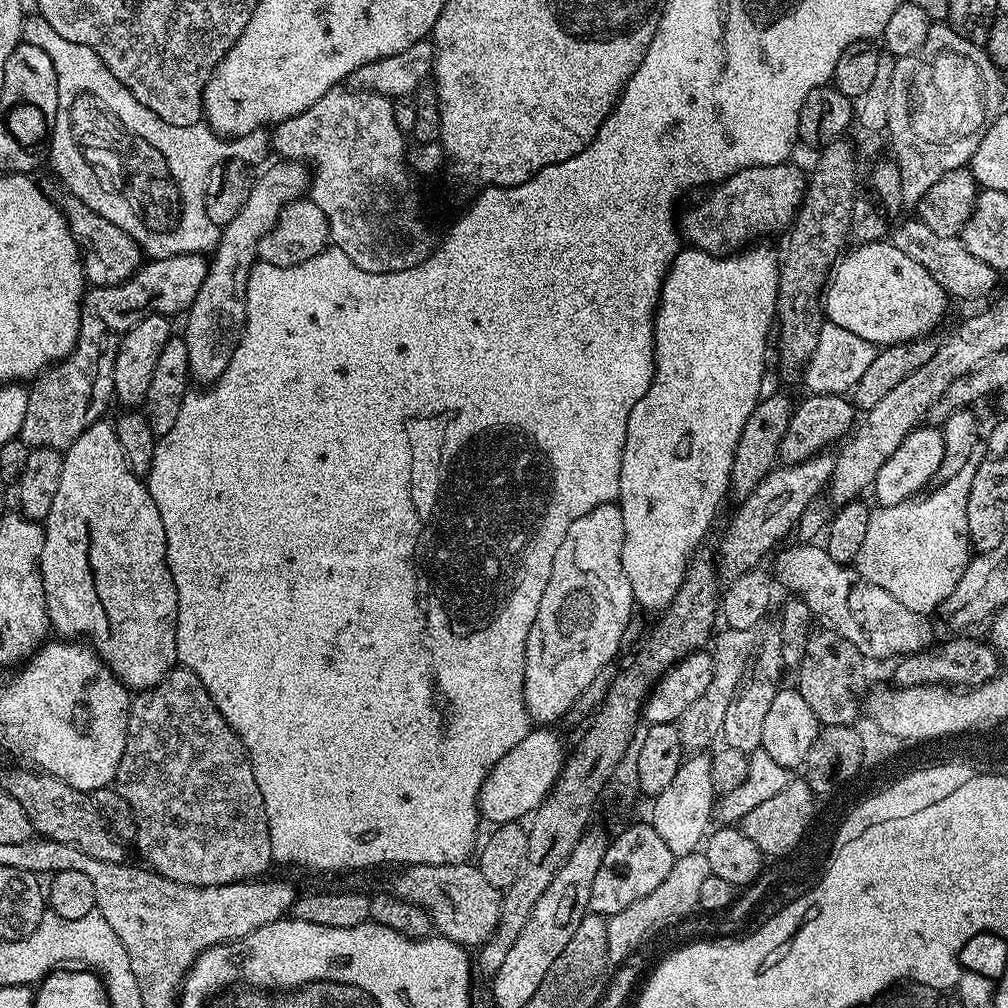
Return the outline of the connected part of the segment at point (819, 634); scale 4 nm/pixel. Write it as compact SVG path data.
M821 626L820 629L809 631L808 633L809 650L803 656L803 660L798 667L798 682L796 682L797 691L799 691L810 708L819 718L821 725L853 725L856 722L858 712L862 710L858 706L857 696L865 691L866 676L864 674L864 664L866 658L852 644L846 642L836 632L827 626Z

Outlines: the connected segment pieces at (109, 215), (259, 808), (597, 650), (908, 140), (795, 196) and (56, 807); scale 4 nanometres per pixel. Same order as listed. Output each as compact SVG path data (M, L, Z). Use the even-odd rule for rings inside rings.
M39 14L29 15L25 19L22 40L25 44L38 46L38 50L46 50L46 54L50 54L50 62L54 62L54 74L58 82L58 110L56 111L56 123L52 125L50 137L50 164L52 160L57 174L60 175L61 182L68 187L67 191L71 195L77 196L82 202L86 202L86 206L90 206L90 210L102 214L102 218L106 218L106 222L114 222L114 226L118 226L118 230L126 230L126 234L130 238L134 238L140 245L141 253L145 257L161 260L162 258L181 256L191 252L211 253L220 240L221 225L210 222L210 218L206 218L206 210L204 209L204 191L208 185L210 174L220 167L225 160L248 158L252 148L260 148L263 144L265 147L265 137L263 140L263 135L251 132L239 138L225 138L213 132L203 123L198 123L194 126L186 126L186 130L172 130L172 126L160 126L160 130L156 130L152 134L148 132L148 136L150 136L148 138L146 134L140 134L136 128L128 126L120 118L120 124L124 124L124 128L128 128L128 138L140 136L140 140L144 140L146 146L150 146L150 153L152 153L150 140L162 148L162 152L168 156L170 168L172 168L172 172L174 172L174 176L176 176L176 180L178 180L178 184L186 196L184 198L186 220L182 220L178 230L174 234L168 234L168 238L164 238L164 242L142 242L148 236L144 234L144 228L136 220L130 206L126 206L128 202L124 202L123 193L112 196L112 194L104 192L92 174L95 168L88 168L88 164L84 164L84 160L80 160L80 152L76 152L76 144L72 144L72 128L68 122L68 106L70 106L72 94L82 90L84 86L86 86L86 106L82 110L96 112L96 108L100 108L100 112L108 112L108 116L120 116L112 106L108 106L92 90L92 84L96 84L96 82L92 82L92 76L96 76L96 74L104 76L102 58L90 46L78 42L66 42L66 38L62 38L62 34L58 34L58 30L54 30L54 26L50 26L50 22L46 22L46 18ZM88 100L92 100L92 104L88 104Z
M177 666L172 668L166 678L155 688L145 688L135 693L128 710L128 733L126 734L126 750L122 750L122 762L118 762L118 770L114 781L116 791L126 798L130 810L136 819L136 839L134 847L144 855L143 863L158 875L173 880L179 884L189 884L205 888L206 886L226 886L227 884L242 884L263 877L268 867L273 867L272 847L270 846L270 830L266 810L262 802L262 790L258 790L258 782L254 778L252 764L248 760L248 751L234 728L228 725L226 718L214 706L210 694L198 674L189 668Z
M613 502L590 510L590 514L582 514L578 522L570 522L570 530L566 530L566 538L562 538L558 554L554 554L550 582L546 582L534 626L530 626L524 655L523 698L527 702L528 716L537 725L553 725L572 706L574 708L590 682L601 675L603 667L617 654L624 640L624 631L632 620L634 601L626 570L622 570L623 541L620 505Z
M936 22L929 27L926 42L917 52L897 59L890 82L886 132L892 135L892 148L896 151L894 159L902 174L900 199L905 205L919 205L938 178L969 163L992 120L1002 112L999 75L1001 73L981 45L962 38L944 22Z
M785 162L783 164L759 164L756 168L747 168L746 170L738 170L733 176L730 178L726 178L725 180L721 180L719 184L711 185L703 193L705 194L704 197L701 198L701 200L696 200L693 202L692 205L689 206L688 209L685 210L683 213L682 211L679 213L678 216L678 231L683 237L685 241L691 247L698 248L702 252L709 252L711 256L726 256L729 254L735 254L741 249L743 249L745 246L751 245L753 242L759 241L756 240L759 238L759 236L772 236L775 234L775 232L780 232L783 230L791 229L795 219L796 219L796 213L800 210L800 205L804 203L804 194L806 191L806 172L803 172L800 168L795 168L794 165L792 165L792 162Z
M19 767L5 774L2 786L11 796L18 798L37 837L73 844L82 850L82 854L90 854L90 858L102 858L104 862L115 864L125 863L125 845L112 835L108 823L100 815L100 809L96 807L95 799L89 793L74 790L74 786L62 782L57 776L51 776L49 772Z

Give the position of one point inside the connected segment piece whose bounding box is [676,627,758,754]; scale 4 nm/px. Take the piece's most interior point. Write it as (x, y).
(704, 723)

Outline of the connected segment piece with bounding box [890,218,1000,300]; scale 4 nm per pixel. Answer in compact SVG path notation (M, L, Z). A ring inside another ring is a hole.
M918 218L906 220L897 227L895 225L890 232L890 242L898 247L898 250L909 254L910 258L925 266L944 291L955 299L956 297L964 300L984 298L993 292L998 282L999 271L981 259L975 258L974 254L970 254L961 237L937 234Z

